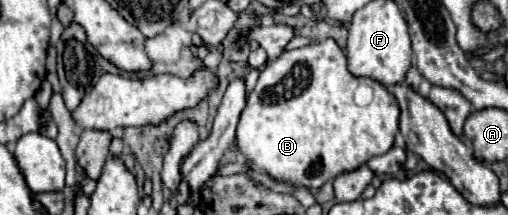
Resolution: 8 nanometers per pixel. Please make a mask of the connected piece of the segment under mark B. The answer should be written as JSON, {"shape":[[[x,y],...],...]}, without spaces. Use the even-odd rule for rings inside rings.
{"shape":[[[326,38],[322,42],[288,50],[260,70],[258,84],[248,96],[246,108],[240,116],[236,138],[240,152],[248,162],[266,170],[272,178],[290,182],[292,186],[320,188],[338,174],[356,170],[370,158],[386,154],[398,134],[398,118],[400,108],[394,94],[374,78],[352,76],[344,50],[336,40]]]}

